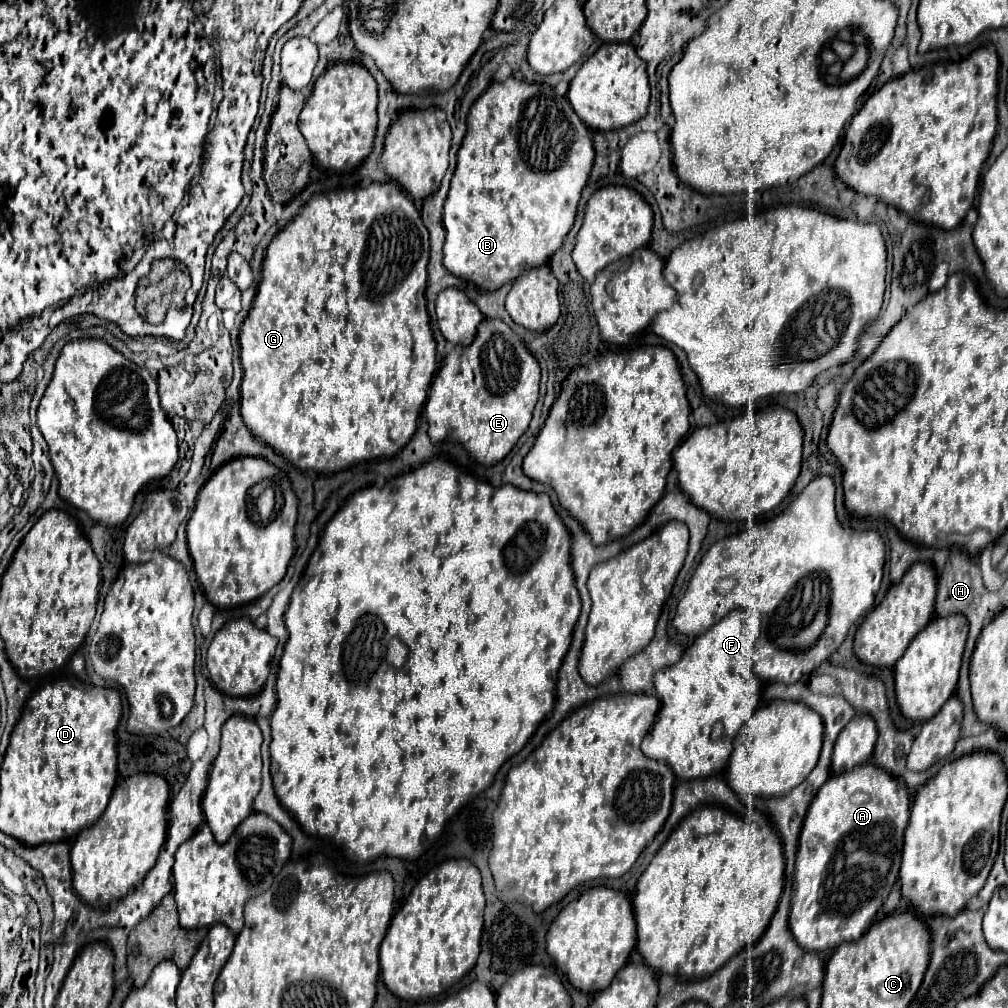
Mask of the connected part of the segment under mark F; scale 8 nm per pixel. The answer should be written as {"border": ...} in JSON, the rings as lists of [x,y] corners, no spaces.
{"border":[[[738,608],[726,614],[718,624],[714,624],[714,628],[698,636],[694,644],[678,660],[678,664],[672,664],[670,668],[658,670],[654,674],[654,688],[656,688],[656,698],[660,702],[660,712],[654,726],[642,740],[642,752],[648,758],[666,762],[674,770],[678,780],[708,778],[724,770],[732,752],[734,736],[738,736],[742,724],[750,720],[752,712],[766,706],[760,704],[760,682],[753,668],[754,646],[758,642],[760,628],[762,628],[762,620],[758,610]]]}

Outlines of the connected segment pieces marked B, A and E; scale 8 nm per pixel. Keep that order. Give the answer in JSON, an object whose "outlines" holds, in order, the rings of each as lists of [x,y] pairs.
{"outlines":[[[[510,76],[502,82],[492,82],[482,92],[482,96],[472,104],[472,108],[468,112],[468,130],[466,130],[466,136],[464,136],[462,146],[458,150],[458,164],[456,164],[456,170],[454,170],[454,176],[450,182],[450,192],[448,192],[446,204],[444,204],[444,228],[446,228],[444,266],[446,266],[446,270],[454,272],[454,276],[458,276],[458,278],[464,278],[464,280],[478,284],[484,290],[498,290],[506,282],[516,280],[522,272],[526,272],[534,266],[546,264],[548,258],[562,246],[564,236],[570,232],[570,228],[574,224],[580,192],[588,180],[592,162],[594,162],[594,146],[592,146],[592,140],[588,136],[588,128],[576,116],[568,98],[558,96],[554,92],[554,88],[548,84],[538,84],[538,86],[526,84],[524,80],[516,80],[514,76]]],[[[874,762],[858,764],[858,768],[842,774],[832,774],[830,780],[826,780],[808,808],[796,856],[794,896],[788,924],[800,948],[812,952],[828,952],[842,942],[858,940],[868,930],[898,878],[902,838],[908,826],[908,816],[910,794],[906,784],[902,784],[902,780],[894,780],[890,772],[882,772],[882,768],[878,768]]],[[[482,320],[478,326],[478,336],[474,336],[474,344],[468,344],[466,348],[456,346],[444,358],[444,364],[432,382],[430,396],[426,400],[426,416],[430,424],[428,434],[432,442],[440,442],[444,438],[458,440],[480,464],[494,466],[516,446],[518,438],[526,432],[538,400],[538,386],[540,364],[528,352],[522,338],[502,320]]]]}

